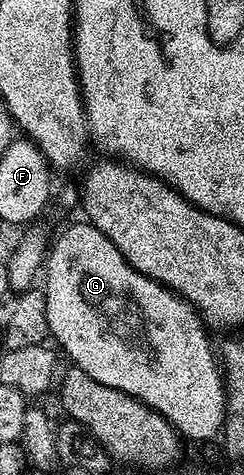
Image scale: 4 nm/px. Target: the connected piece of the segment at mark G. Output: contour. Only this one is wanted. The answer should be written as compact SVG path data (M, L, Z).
M88 223L67 226L58 235L57 242L48 246L44 275L49 332L52 340L61 344L60 352L65 352L76 368L87 371L87 375L98 383L139 399L163 415L184 438L209 441L216 433L218 436L222 432L225 424L225 379L222 370L213 369L212 359L205 357L206 330L200 316L185 298L169 291L159 291L156 281L130 267L115 243Z

